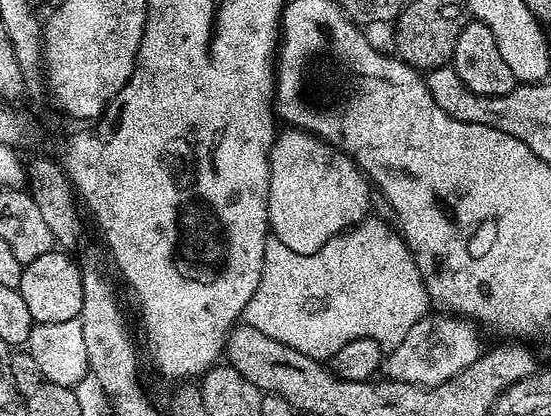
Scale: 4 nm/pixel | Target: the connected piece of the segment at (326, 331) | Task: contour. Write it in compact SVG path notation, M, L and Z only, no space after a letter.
M380 220L363 222L339 232L314 254L298 254L275 238L269 238L262 262L262 278L258 290L244 308L243 319L250 326L262 330L262 334L282 342L310 358L324 362L346 342L374 340L381 348L397 348L410 334L410 326L429 315L430 301L422 274L412 257L412 251L403 235L395 227Z

